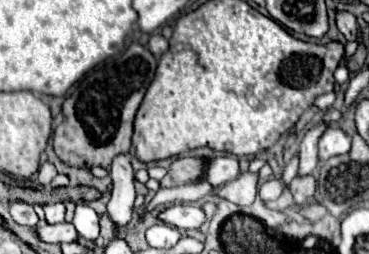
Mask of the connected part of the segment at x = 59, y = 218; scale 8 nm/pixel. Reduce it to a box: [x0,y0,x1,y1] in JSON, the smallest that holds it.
[44,202,64,224]

